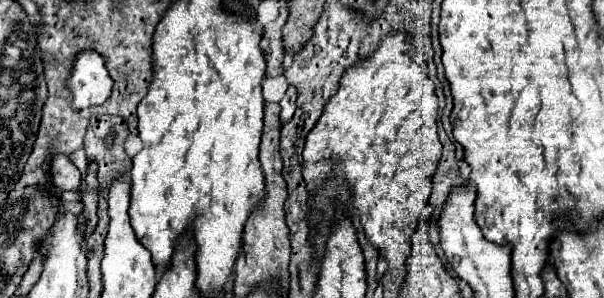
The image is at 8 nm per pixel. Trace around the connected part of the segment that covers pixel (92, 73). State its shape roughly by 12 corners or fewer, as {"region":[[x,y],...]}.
{"region":[[98,52],[78,56],[68,86],[74,108],[104,104],[112,78]]}

